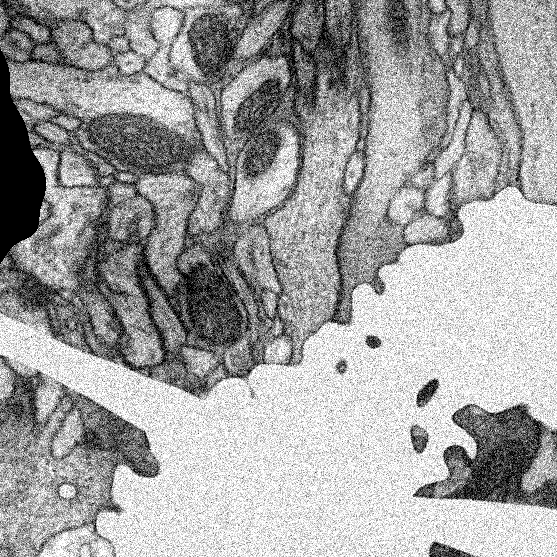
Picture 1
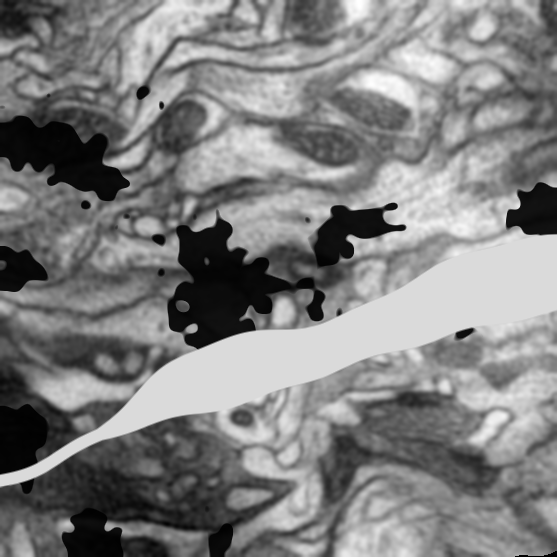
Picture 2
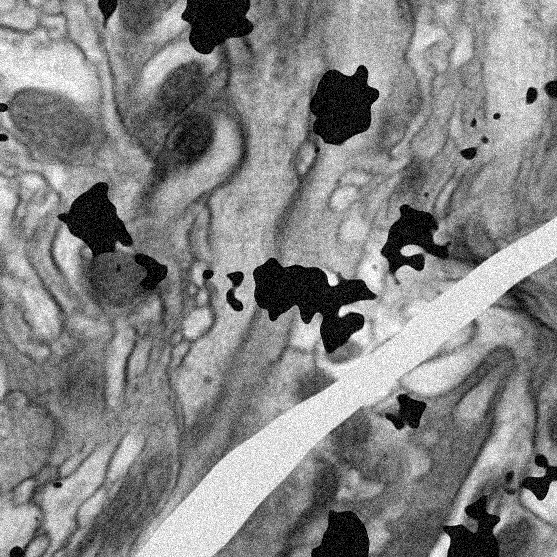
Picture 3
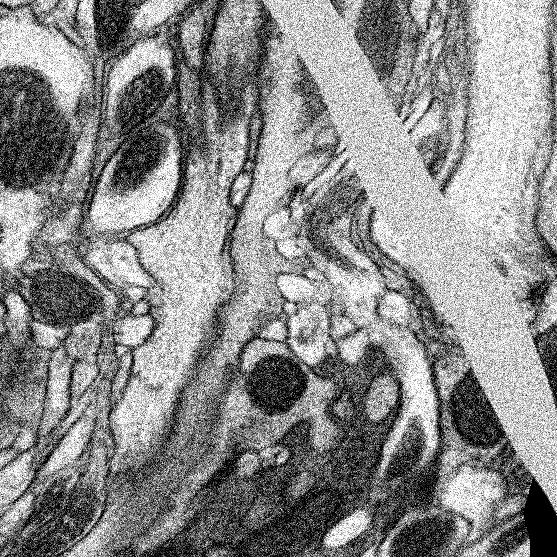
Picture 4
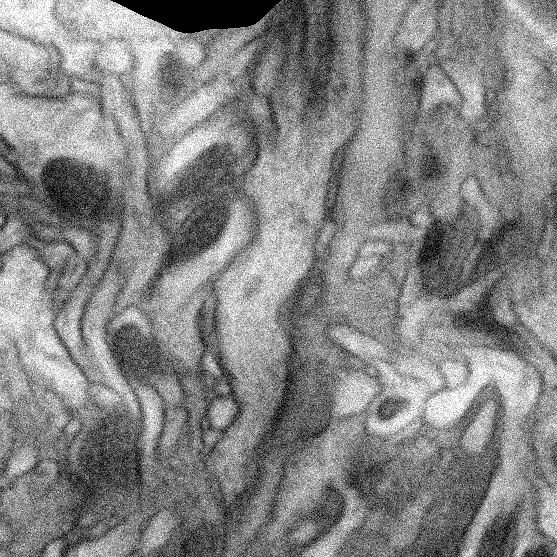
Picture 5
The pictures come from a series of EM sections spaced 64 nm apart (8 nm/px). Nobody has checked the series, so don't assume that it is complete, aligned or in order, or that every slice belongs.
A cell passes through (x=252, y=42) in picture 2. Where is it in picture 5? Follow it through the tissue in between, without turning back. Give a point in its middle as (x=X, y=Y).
(x=73, y=272)

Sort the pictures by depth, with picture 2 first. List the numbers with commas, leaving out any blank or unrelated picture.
2, 5, 3, 1, 4

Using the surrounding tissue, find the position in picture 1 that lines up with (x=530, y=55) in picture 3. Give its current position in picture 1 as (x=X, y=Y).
(x=538, y=29)

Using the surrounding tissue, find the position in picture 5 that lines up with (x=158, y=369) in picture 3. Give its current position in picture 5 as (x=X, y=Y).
(x=191, y=453)

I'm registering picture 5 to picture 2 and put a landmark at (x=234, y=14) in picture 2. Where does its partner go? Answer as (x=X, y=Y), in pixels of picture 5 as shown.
(x=52, y=263)

